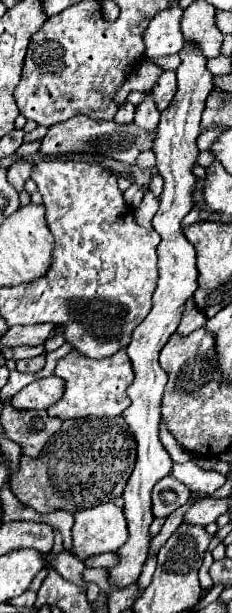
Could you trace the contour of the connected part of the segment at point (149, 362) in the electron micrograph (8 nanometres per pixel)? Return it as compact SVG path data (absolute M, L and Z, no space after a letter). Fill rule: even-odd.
M184 44L180 50L182 64L178 66L178 92L172 98L172 104L162 112L160 124L158 124L158 138L154 140L154 154L156 154L156 168L158 174L164 178L164 188L160 194L160 208L152 220L154 230L162 236L162 242L158 246L158 284L154 292L154 306L150 314L144 318L144 322L134 330L132 342L126 348L132 366L134 366L134 382L128 388L128 396L132 404L122 414L128 426L134 432L134 438L138 442L138 458L134 472L128 480L128 486L122 494L124 498L124 516L128 522L128 540L126 544L116 550L118 562L108 568L108 582L116 588L126 588L134 584L140 578L142 566L150 552L150 524L154 520L152 508L150 508L150 492L154 484L168 476L172 472L172 458L164 450L160 438L158 438L158 424L160 424L160 406L162 406L162 392L166 386L166 372L158 364L158 352L168 342L168 338L176 332L184 302L194 294L196 290L196 252L194 246L186 240L182 234L182 218L192 210L194 200L192 192L196 188L198 178L192 172L192 166L198 158L196 138L200 130L200 114L204 112L206 96L212 92L212 74L206 68L206 58L200 54L196 44Z

